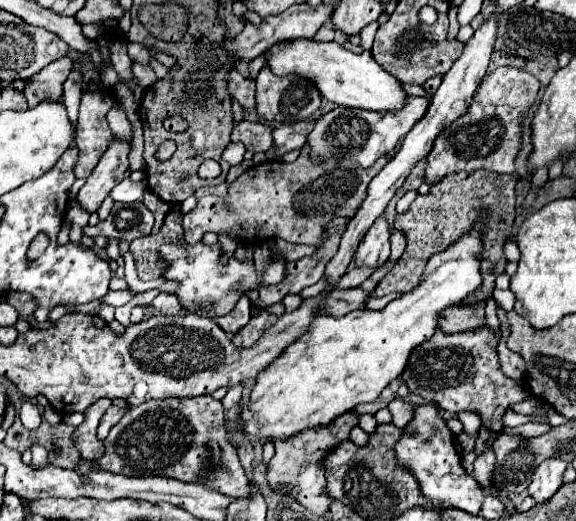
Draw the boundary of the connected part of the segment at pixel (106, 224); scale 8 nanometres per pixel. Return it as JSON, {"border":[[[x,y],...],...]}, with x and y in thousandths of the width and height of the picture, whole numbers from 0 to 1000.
{"border":[[[200,390],[193,413],[168,428],[165,436],[144,436],[144,447],[155,455],[200,455],[207,463],[231,463],[238,455],[255,455],[266,436],[266,409],[248,390],[214,393]]]}

